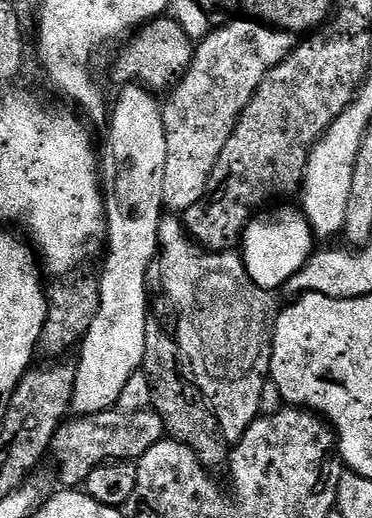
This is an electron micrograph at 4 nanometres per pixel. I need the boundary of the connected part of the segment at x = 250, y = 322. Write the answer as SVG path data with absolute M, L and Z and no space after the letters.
M164 217L158 230L162 288L176 305L176 338L198 394L213 411L227 444L237 445L259 418L264 385L270 379L274 322L280 303L248 277L238 253L211 253L190 238L183 220Z

